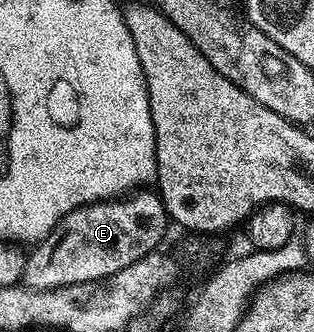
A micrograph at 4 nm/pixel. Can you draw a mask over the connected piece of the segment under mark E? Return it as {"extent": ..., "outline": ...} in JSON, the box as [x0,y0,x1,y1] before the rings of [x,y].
{"extent":[23,188,170,290],"outline":[[[136,188],[119,200],[90,202],[87,206],[74,208],[74,212],[67,214],[41,242],[31,247],[24,269],[23,285],[34,290],[53,290],[109,278],[114,272],[122,272],[122,268],[134,264],[134,260],[142,260],[142,256],[157,249],[170,227],[170,219],[159,193],[155,189],[148,189],[152,188]]]}

